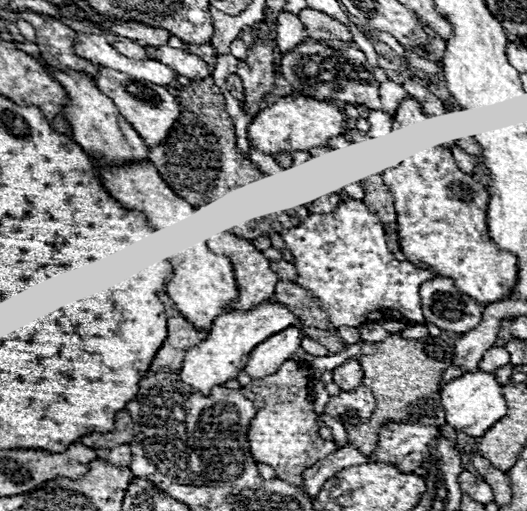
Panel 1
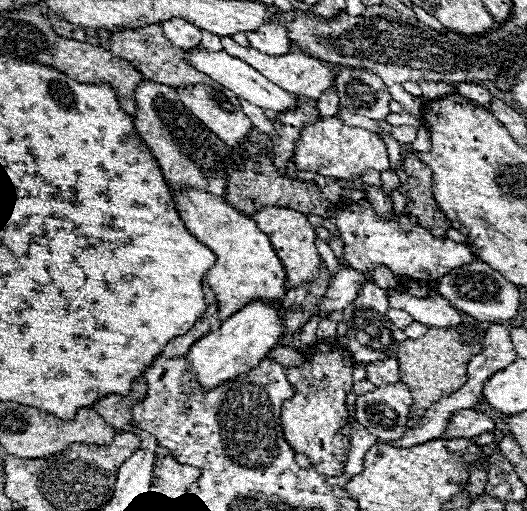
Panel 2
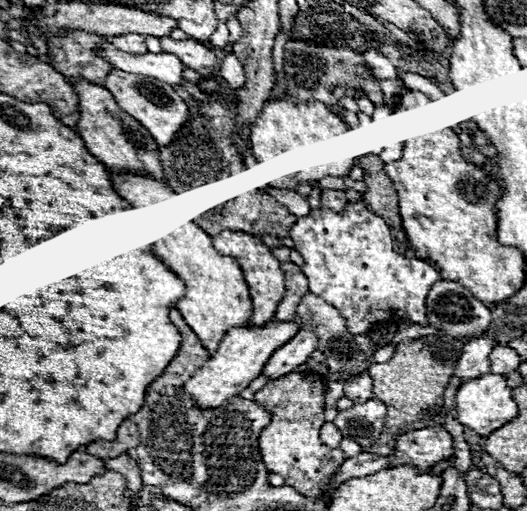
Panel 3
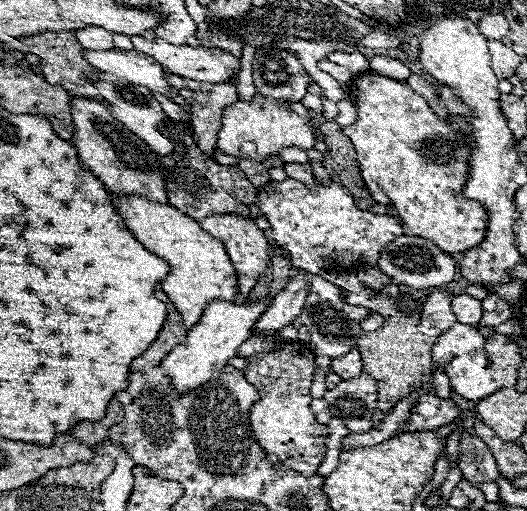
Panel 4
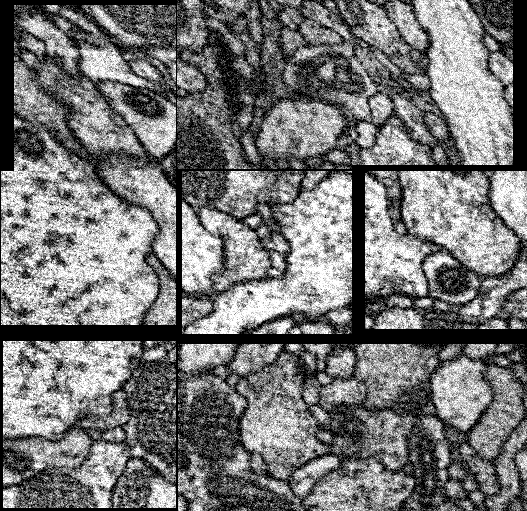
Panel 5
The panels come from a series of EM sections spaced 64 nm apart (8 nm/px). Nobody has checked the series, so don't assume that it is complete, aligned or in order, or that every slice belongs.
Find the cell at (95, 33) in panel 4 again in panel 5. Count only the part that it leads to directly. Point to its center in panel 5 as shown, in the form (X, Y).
(142, 68)

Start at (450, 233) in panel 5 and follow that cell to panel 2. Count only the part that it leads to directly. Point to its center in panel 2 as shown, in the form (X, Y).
(497, 193)

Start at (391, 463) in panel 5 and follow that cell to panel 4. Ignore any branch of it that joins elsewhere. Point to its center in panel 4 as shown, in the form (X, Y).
(431, 414)

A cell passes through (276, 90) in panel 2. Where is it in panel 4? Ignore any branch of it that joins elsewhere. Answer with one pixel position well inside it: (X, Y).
(139, 68)

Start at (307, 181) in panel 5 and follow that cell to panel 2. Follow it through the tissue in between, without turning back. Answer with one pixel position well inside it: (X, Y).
(382, 204)

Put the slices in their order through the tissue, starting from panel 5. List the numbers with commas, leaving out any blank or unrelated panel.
5, 1, 3, 4, 2

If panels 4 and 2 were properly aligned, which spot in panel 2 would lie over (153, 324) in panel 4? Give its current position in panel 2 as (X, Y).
(188, 307)

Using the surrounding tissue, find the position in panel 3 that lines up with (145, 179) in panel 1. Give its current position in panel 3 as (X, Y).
(143, 175)

